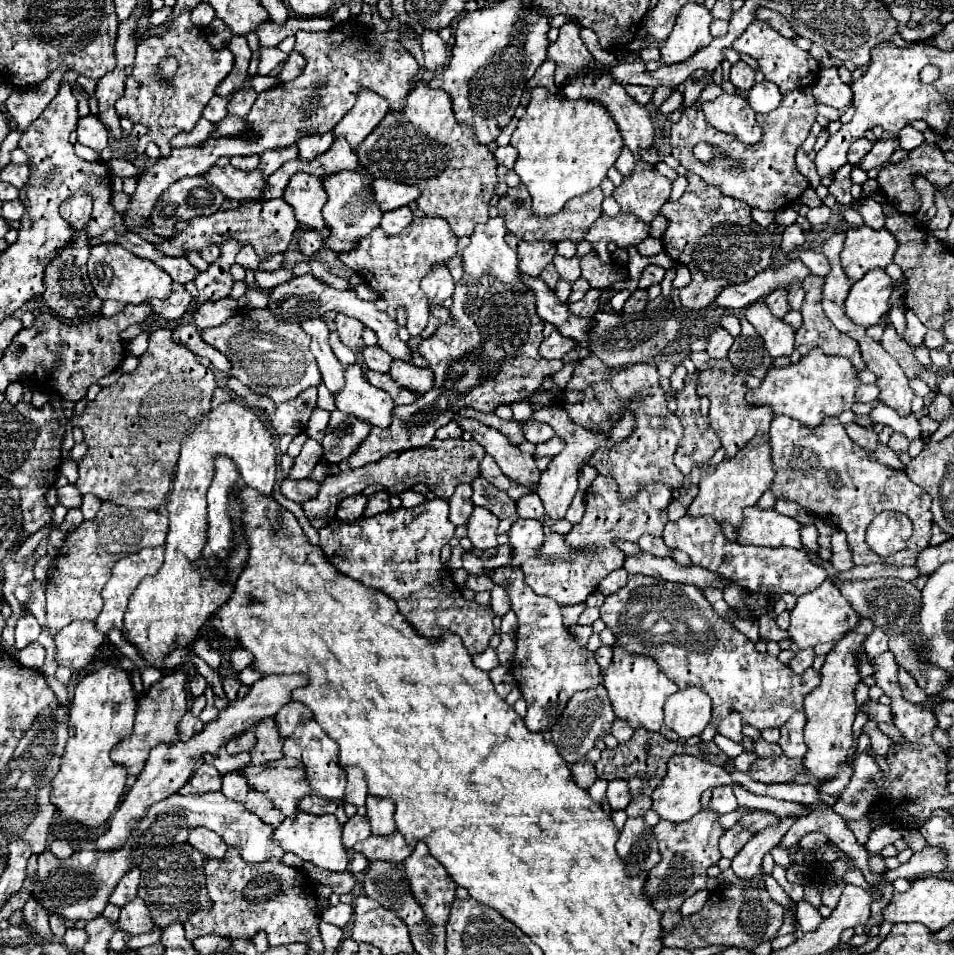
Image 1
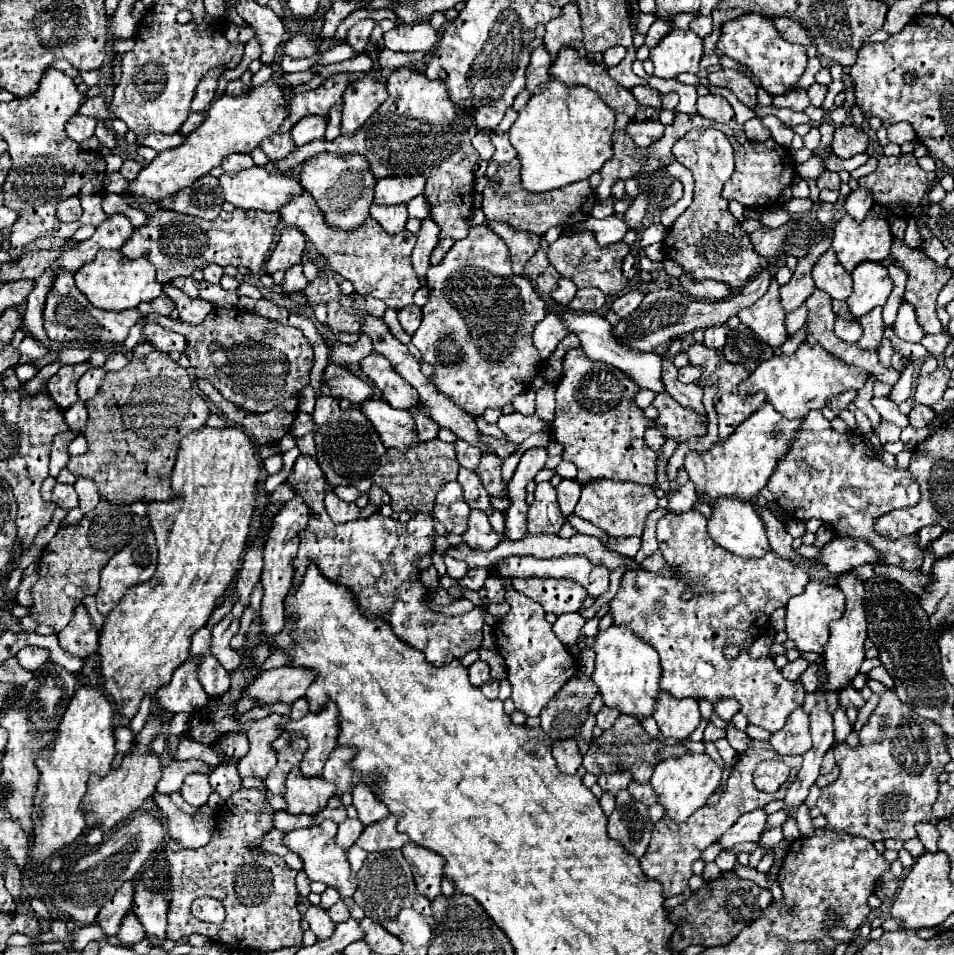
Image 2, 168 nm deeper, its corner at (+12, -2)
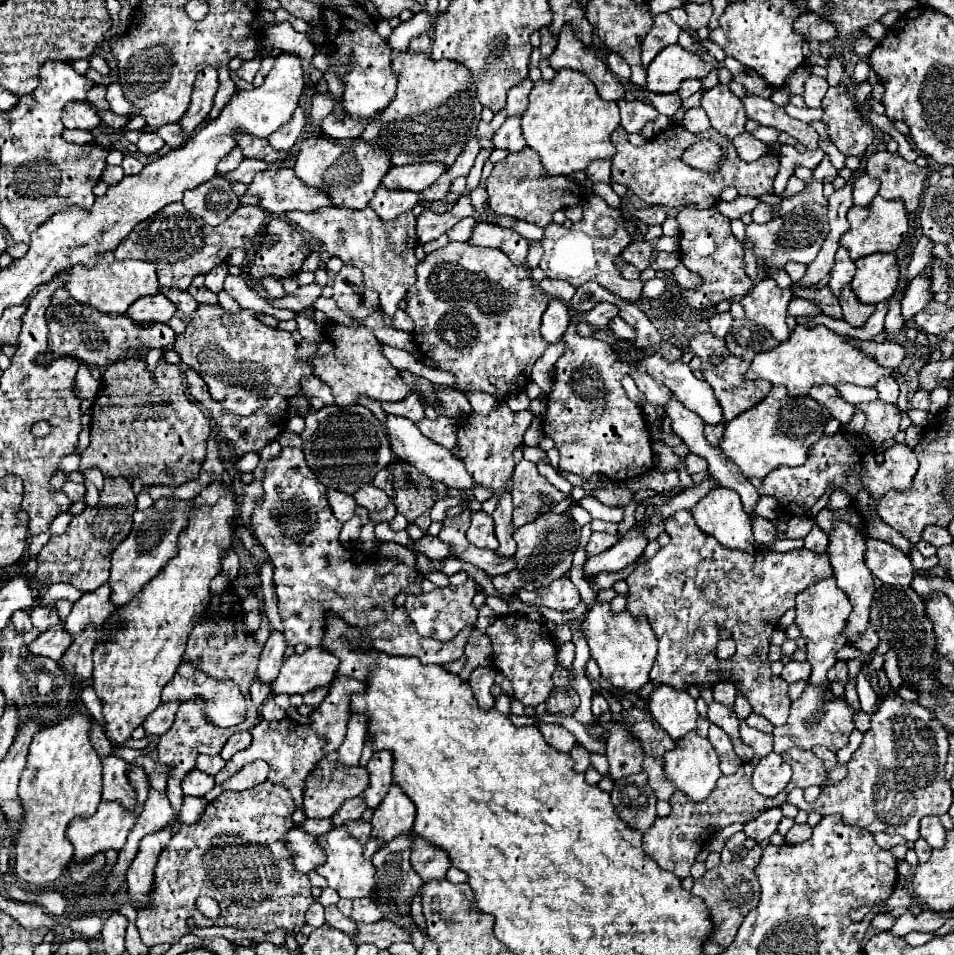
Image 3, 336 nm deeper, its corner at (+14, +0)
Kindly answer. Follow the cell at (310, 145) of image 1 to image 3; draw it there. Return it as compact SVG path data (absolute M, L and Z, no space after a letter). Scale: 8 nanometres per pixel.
M315 94L311 100L311 128L319 130L321 128L321 120L327 118L333 110L333 98L329 98L329 94Z

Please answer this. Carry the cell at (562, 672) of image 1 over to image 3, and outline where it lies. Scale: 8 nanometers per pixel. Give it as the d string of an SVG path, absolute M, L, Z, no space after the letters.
M507 614L499 616L489 628L487 636L493 642L493 666L503 672L503 676L511 682L515 698L523 706L539 706L543 704L553 690L553 672L557 668L555 660L555 644L543 630L541 622L533 622L527 616Z

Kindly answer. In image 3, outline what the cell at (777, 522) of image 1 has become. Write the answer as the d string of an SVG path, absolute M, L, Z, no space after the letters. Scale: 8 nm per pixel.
M715 488L711 490L703 500L697 502L697 506L691 508L691 514L697 522L697 526L709 534L715 536L723 546L727 548L735 548L735 550L743 550L743 552L755 552L755 538L753 538L753 530L751 530L751 522L749 516L745 514L741 500L737 496L735 490L729 488Z

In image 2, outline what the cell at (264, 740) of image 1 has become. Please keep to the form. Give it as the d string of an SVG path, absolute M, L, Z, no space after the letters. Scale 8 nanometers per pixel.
M269 714L263 720L253 722L253 726L247 732L247 738L251 742L251 750L247 756L239 760L239 774L241 778L255 776L265 780L271 768L277 764L277 756L271 750L271 742L283 732L283 716L281 714Z

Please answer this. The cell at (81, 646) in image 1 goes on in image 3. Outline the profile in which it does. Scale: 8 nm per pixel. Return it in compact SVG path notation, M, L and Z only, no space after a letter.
M103 584L93 592L85 592L81 600L73 604L71 614L67 616L65 632L69 636L77 636L87 626L101 626L109 618L111 610L113 606L109 602L109 584Z

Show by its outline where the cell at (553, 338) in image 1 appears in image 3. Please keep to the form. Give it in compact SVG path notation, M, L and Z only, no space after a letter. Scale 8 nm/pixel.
M551 300L545 314L543 314L543 320L541 320L541 336L547 344L555 344L561 340L561 336L565 334L567 326L571 322L571 316L569 316L569 306L565 302L557 302L557 300Z

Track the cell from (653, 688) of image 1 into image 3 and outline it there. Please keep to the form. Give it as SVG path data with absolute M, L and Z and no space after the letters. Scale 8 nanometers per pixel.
M595 604L585 618L585 638L591 658L601 668L601 678L609 680L623 694L639 694L649 682L649 672L657 656L657 636L645 618L633 618L627 612L613 614L609 604Z

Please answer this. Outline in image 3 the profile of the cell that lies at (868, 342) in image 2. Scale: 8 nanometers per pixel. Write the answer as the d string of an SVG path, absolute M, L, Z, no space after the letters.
M845 286L845 290L841 292L841 308L843 308L843 316L845 320L853 326L853 328L861 328L869 316L875 312L875 306L865 306L861 302L857 302L857 296L853 294L851 286Z

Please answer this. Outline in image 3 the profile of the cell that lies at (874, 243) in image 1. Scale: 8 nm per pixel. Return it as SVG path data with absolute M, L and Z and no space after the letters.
M875 196L873 202L865 208L859 206L851 206L849 214L849 230L841 236L841 246L849 250L851 260L875 254L875 252L895 252L897 246L901 244L903 236L907 234L907 212L903 202L897 200L885 200L881 196Z

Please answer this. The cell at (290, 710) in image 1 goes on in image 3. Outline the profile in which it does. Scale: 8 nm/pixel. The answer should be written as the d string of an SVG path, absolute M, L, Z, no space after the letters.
M321 686L321 688L313 688L313 690L309 690L305 696L303 696L303 702L307 704L307 706L317 706L317 702L321 702L321 698L325 698L325 694L327 694L327 686Z

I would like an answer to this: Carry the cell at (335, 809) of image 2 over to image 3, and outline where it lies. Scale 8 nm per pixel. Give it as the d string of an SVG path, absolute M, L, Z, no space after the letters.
M349 798L341 804L341 810L337 810L337 814L333 814L331 822L333 822L333 826L341 826L349 820L359 820L363 812L365 812L365 802L361 802L361 798Z

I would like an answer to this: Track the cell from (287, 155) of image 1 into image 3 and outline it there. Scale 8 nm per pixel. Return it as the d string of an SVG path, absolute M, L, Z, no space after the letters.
M297 108L297 114L293 114L293 118L285 126L281 126L281 130L275 130L269 136L269 144L279 152L287 152L291 150L303 128L305 128L305 110Z

